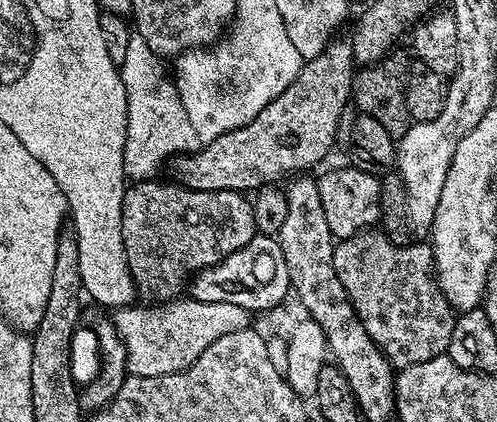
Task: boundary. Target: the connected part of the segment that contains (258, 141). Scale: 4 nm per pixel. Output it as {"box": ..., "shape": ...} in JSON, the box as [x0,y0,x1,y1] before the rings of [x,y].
{"box":[173,37,356,192],"shape":[[[335,37],[320,52],[320,56],[303,61],[296,80],[288,88],[256,115],[251,123],[244,124],[234,131],[224,132],[211,142],[205,143],[194,153],[180,154],[173,159],[175,183],[187,186],[190,190],[237,190],[239,192],[257,192],[264,186],[277,183],[277,178],[310,172],[317,162],[322,162],[330,154],[334,140],[339,139],[338,125],[346,102],[351,101],[356,63],[350,38]]]}

